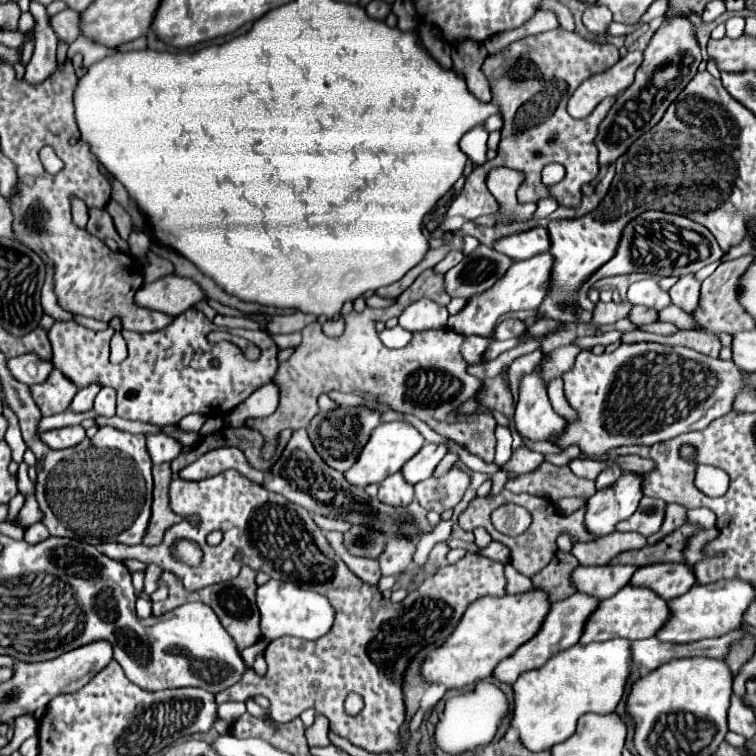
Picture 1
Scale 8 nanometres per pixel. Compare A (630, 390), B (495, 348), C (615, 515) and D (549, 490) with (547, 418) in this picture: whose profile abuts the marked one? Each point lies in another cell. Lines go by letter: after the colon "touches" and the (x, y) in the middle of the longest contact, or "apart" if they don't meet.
A: touches (559, 432)
B: apart
C: apart
D: apart

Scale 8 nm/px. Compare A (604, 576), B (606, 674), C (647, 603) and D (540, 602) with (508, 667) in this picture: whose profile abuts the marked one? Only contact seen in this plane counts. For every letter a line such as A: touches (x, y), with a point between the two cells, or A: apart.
A: touches (589, 594)
B: touches (545, 662)
C: touches (587, 620)
D: touches (524, 643)

